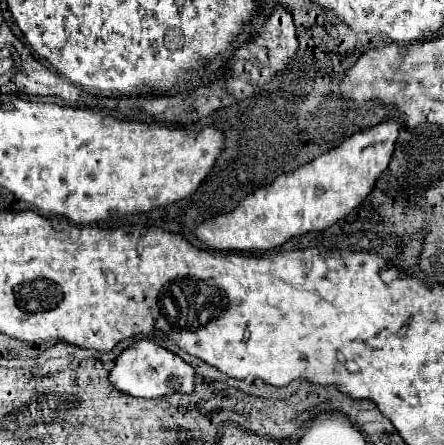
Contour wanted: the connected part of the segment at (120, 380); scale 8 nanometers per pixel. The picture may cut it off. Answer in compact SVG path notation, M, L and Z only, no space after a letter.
M140 340L126 350L120 352L120 356L114 360L114 368L108 376L110 384L130 396L138 398L160 398L168 394L190 394L194 390L194 370L190 364L186 364L180 356L174 352L154 344L152 340Z

